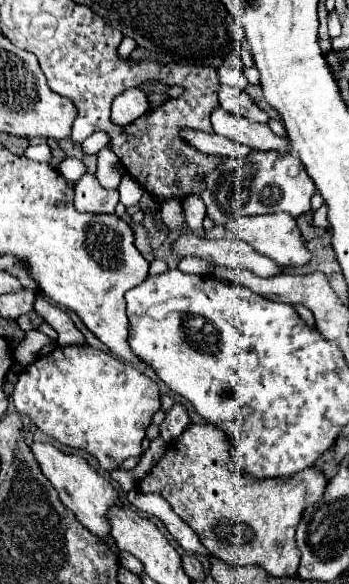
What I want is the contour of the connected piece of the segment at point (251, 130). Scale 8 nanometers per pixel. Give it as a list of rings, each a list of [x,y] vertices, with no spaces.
[[[220,106],[212,110],[210,120],[216,134],[228,136],[234,142],[252,146],[256,150],[286,150],[288,148],[288,140],[274,136],[268,124],[250,122],[242,116],[230,114],[228,110],[222,110]]]

